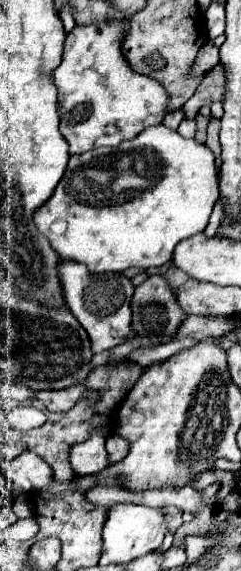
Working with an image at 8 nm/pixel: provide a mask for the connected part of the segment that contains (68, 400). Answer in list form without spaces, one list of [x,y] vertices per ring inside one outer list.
[[[74,385],[60,391],[36,391],[36,399],[46,405],[48,411],[68,411],[86,391],[84,385]]]

